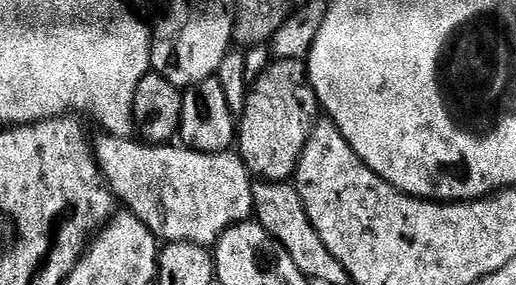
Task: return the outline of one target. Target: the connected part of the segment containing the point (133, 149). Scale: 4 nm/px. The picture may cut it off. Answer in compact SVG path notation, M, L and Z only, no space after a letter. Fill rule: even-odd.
M100 133L100 136L95 136L94 150L96 153L96 163L100 167L100 172L104 174L104 180L111 188L112 194L116 196L121 204L124 203L129 212L134 214L146 224L151 231L156 235L157 240L164 243L197 243L200 247L211 248L221 235L226 233L226 229L230 229L236 223L243 223L253 218L254 212L252 210L252 184L254 182L253 176L250 174L248 166L245 165L244 160L240 158L239 154L229 153L228 151L220 151L217 155L207 155L201 151L191 150L183 145L153 145L147 141L139 141L136 143L135 138L123 139L107 133Z

